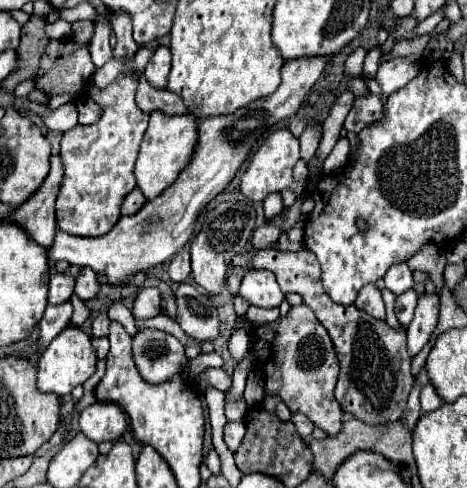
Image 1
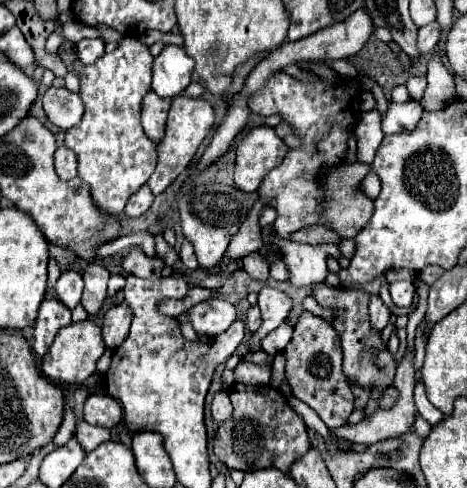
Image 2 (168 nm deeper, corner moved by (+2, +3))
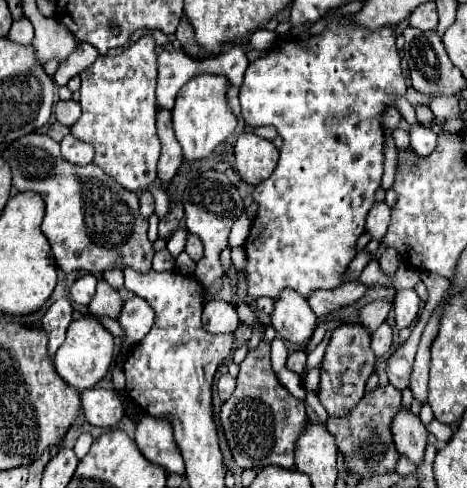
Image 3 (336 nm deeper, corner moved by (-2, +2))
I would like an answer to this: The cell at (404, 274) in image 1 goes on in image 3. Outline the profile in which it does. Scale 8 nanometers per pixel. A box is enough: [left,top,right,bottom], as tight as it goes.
[393,289,421,329]

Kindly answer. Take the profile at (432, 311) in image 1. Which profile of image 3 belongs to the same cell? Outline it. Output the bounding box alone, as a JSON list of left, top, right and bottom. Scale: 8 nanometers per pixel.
[391,407,427,463]

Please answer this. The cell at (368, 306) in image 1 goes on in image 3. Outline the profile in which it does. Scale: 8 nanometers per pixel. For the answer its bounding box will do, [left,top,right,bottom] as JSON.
[371,321,393,355]

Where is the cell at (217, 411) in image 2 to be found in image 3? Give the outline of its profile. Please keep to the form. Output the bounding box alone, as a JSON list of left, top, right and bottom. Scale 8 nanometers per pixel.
[217,373,235,403]

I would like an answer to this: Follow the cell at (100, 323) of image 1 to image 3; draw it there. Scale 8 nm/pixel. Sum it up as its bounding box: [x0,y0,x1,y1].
[117,297,153,351]

